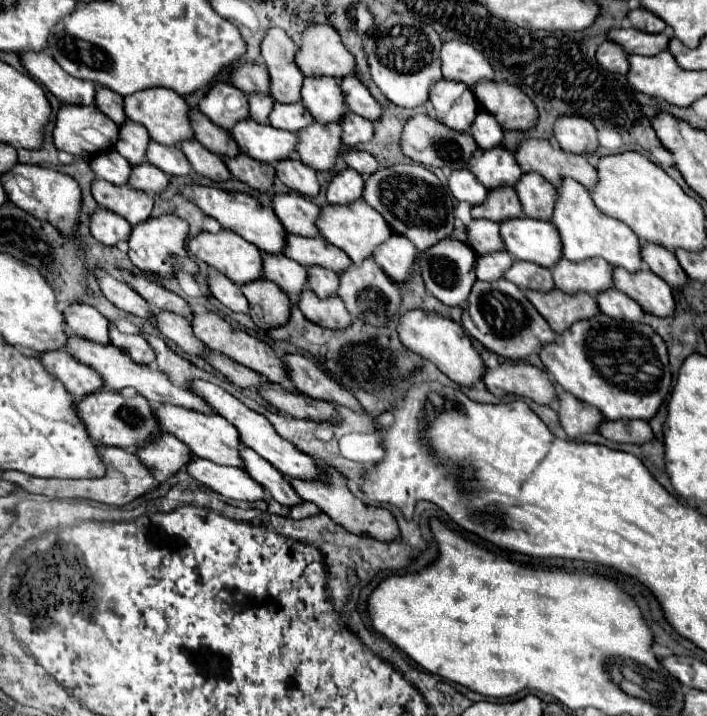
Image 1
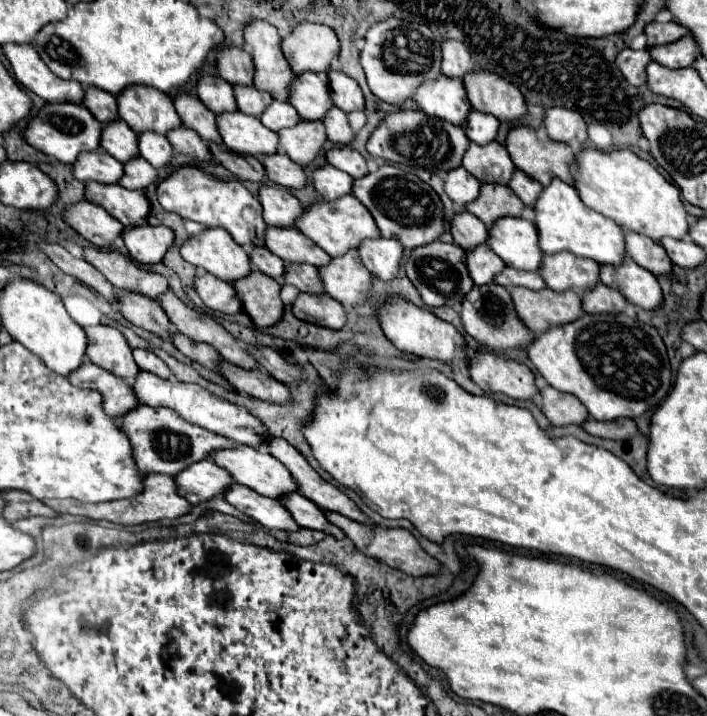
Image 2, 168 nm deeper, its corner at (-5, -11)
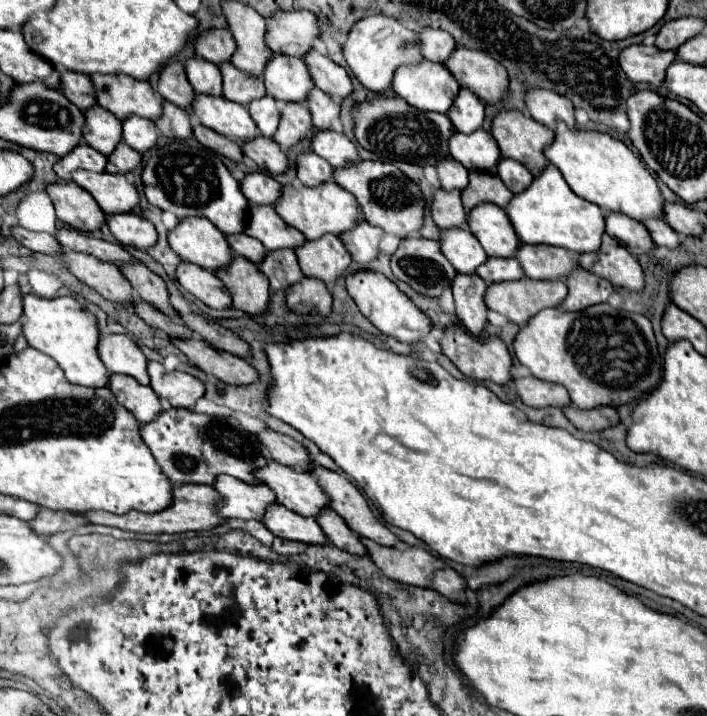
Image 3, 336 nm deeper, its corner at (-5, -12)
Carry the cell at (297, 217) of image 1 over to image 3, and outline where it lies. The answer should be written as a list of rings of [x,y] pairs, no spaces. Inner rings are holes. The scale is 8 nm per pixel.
[[[264,172],[246,174],[240,188],[250,206],[274,206],[282,196],[282,184]]]

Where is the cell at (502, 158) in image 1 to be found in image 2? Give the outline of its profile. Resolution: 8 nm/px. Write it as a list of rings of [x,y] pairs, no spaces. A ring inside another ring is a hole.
[[[492,141],[488,145],[470,143],[468,151],[464,153],[462,165],[480,183],[494,181],[494,183],[506,185],[514,171],[514,163],[512,163],[506,147],[500,145],[498,141]]]

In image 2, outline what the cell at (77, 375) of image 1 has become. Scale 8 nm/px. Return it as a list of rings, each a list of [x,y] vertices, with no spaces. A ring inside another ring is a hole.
[[[92,361],[84,363],[76,373],[72,373],[70,383],[80,389],[94,389],[104,395],[104,411],[110,417],[122,417],[130,411],[134,411],[140,405],[140,399],[136,397],[130,383],[116,377],[114,373],[94,365]]]

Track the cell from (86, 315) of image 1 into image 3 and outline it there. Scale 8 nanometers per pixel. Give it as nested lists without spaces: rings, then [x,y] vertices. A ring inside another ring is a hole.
[[[126,334],[100,336],[98,356],[110,372],[128,374],[144,386],[150,384],[150,378],[146,372],[146,356],[130,336]]]

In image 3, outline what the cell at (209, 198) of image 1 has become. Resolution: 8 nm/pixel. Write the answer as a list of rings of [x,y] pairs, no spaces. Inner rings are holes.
[[[164,140],[166,146],[158,146],[144,154],[144,194],[152,206],[174,212],[178,218],[204,216],[222,234],[242,234],[246,228],[248,200],[244,198],[238,180],[232,178],[220,156],[204,148],[198,140]]]

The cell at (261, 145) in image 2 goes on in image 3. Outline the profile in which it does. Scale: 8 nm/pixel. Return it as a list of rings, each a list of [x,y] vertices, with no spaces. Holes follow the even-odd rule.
[[[198,94],[192,112],[206,128],[212,128],[214,132],[230,140],[236,140],[238,144],[258,136],[258,128],[250,112],[236,102],[224,100],[222,96],[216,98],[216,96]]]

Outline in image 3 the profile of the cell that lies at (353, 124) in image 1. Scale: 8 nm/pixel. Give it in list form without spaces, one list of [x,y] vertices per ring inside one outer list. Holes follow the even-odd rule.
[[[314,88],[308,96],[308,110],[312,114],[312,122],[318,130],[330,130],[334,118],[340,116],[340,106],[324,92]]]

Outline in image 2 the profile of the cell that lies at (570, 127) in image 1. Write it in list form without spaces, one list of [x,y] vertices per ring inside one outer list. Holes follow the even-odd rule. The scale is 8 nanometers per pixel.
[[[550,107],[544,111],[544,129],[554,141],[570,143],[572,139],[584,143],[588,139],[586,123],[580,113],[566,107]]]

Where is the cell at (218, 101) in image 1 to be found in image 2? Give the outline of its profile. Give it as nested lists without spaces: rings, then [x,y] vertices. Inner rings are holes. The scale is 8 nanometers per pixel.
[[[208,75],[200,77],[196,83],[196,93],[200,101],[216,115],[238,109],[232,85],[220,77],[208,77]]]

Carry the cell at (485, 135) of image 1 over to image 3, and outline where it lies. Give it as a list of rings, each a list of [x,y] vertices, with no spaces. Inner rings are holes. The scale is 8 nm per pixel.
[[[460,90],[458,98],[454,100],[454,106],[448,112],[448,118],[452,120],[454,128],[462,134],[472,134],[478,128],[482,128],[484,122],[484,104],[476,100],[476,96],[470,90]]]

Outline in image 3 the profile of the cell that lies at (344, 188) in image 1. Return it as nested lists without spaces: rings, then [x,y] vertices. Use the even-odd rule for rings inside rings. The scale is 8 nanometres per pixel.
[[[306,150],[296,160],[298,178],[304,186],[316,188],[326,182],[334,182],[334,168],[320,156],[316,156],[312,150]]]

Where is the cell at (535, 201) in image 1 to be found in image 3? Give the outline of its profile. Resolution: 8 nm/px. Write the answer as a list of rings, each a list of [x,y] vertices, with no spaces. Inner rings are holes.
[[[502,158],[498,162],[496,174],[514,194],[518,194],[520,190],[524,192],[528,188],[528,184],[532,182],[532,174],[528,172],[528,168],[516,160],[510,160],[510,158]]]

